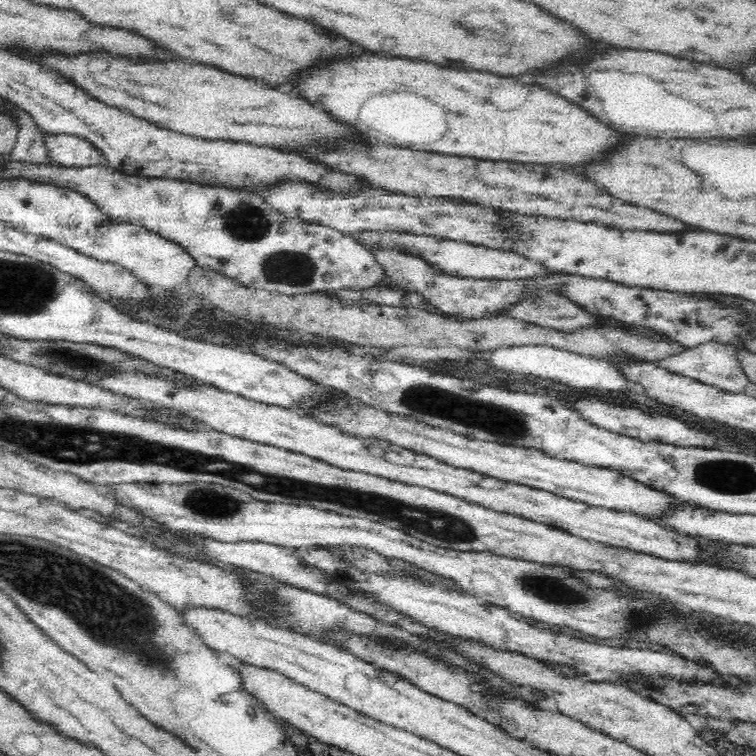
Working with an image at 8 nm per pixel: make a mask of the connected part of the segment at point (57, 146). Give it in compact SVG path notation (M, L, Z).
M46 134L44 145L52 163L67 167L104 165L104 156L90 141L72 134Z

